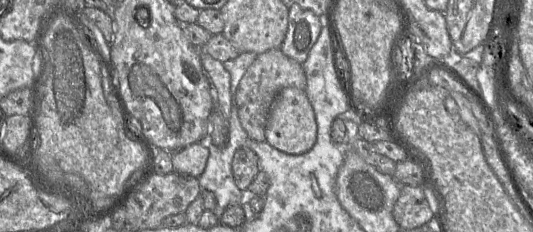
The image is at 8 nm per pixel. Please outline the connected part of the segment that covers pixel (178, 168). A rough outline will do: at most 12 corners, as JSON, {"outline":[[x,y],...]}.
{"outline":[[206,141],[172,154],[173,172],[196,178],[209,156]]}

